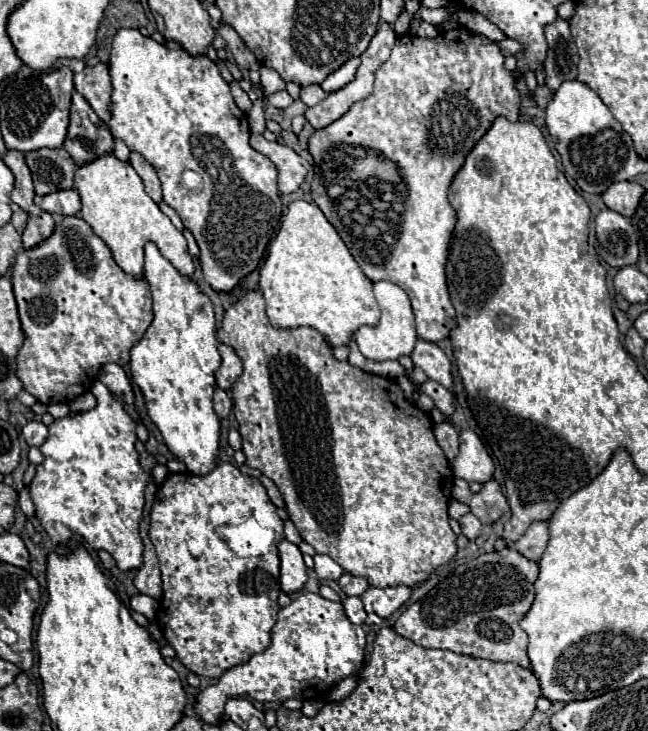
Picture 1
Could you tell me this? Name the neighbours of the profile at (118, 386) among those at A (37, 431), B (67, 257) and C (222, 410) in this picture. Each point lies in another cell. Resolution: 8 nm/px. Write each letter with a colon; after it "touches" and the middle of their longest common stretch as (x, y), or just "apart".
A: apart
B: touches (106, 363)
C: apart

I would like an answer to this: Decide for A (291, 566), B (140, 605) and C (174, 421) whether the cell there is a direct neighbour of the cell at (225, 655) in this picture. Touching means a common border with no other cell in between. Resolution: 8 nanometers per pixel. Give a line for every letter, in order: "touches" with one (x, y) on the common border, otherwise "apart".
A: touches (279, 563)
B: touches (156, 611)
C: touches (201, 474)

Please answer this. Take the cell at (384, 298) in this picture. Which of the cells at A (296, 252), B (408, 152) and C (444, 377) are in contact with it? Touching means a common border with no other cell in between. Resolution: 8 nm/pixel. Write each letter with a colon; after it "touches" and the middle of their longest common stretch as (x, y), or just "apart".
A: touches (379, 309)
B: touches (409, 300)
C: touches (413, 346)

